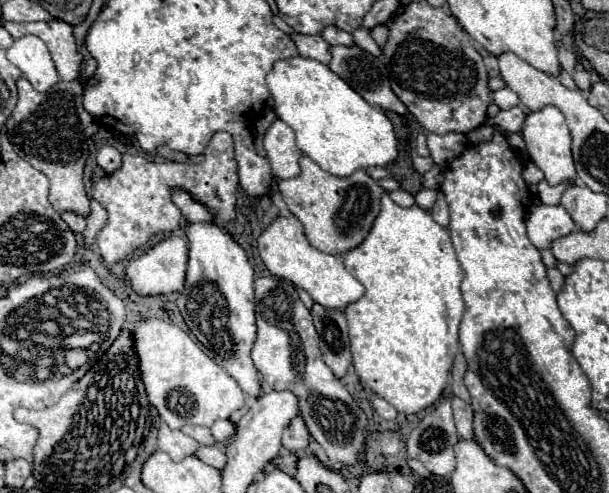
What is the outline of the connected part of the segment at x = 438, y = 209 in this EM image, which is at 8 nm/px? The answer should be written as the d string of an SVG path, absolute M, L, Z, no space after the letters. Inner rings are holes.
M438 191L438 199L436 199L436 207L432 209L434 213L434 219L442 225L442 227L448 227L450 225L450 213L448 213L448 203L444 199L444 193Z

